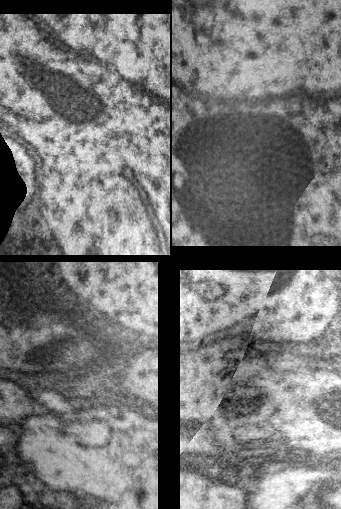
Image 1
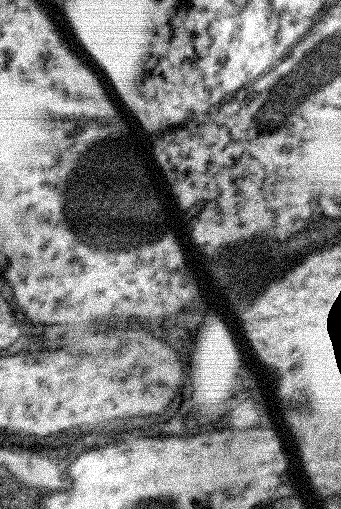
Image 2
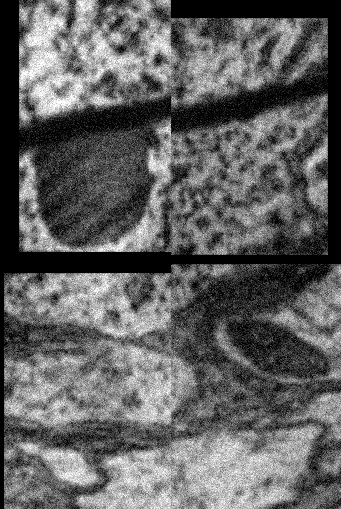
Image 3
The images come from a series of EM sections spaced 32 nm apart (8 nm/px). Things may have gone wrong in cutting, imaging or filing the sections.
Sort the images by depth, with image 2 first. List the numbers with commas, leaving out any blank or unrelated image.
2, 3, 1

